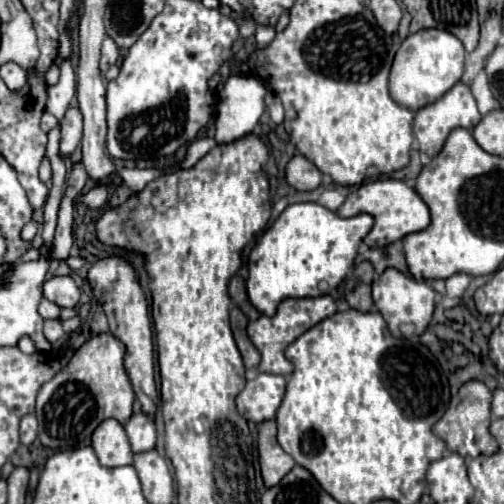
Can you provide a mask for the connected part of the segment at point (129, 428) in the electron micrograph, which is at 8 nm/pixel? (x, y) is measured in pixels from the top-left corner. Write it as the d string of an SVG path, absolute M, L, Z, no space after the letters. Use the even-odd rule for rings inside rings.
M136 407L132 417L124 423L124 429L126 429L126 435L130 439L130 445L132 445L134 453L154 449L154 445L156 445L156 427L154 427L154 419L148 413L144 413L142 409Z

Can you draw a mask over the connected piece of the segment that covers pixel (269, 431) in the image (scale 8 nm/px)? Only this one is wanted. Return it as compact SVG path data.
M264 421L258 429L258 453L262 479L266 487L274 487L296 463L276 441L276 421Z

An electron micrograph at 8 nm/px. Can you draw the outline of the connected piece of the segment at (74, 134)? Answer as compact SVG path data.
M70 107L66 111L64 123L62 123L62 139L60 139L60 157L70 157L82 139L82 115L78 107Z

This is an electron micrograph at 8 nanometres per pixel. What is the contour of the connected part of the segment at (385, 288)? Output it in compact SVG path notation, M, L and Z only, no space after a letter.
M386 269L374 283L372 283L372 297L374 305L382 313L384 321L388 323L388 329L394 337L400 337L400 327L406 323L412 323L416 327L416 335L422 335L432 321L434 313L434 289L428 287L426 283L420 283L412 277L406 277L398 269Z

